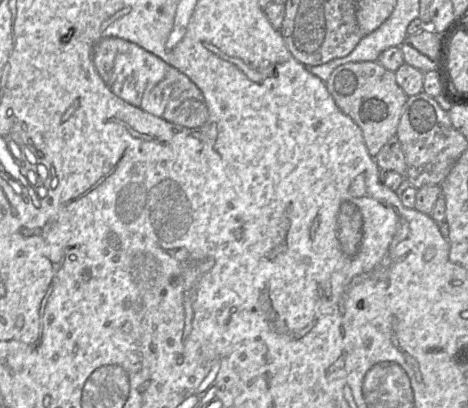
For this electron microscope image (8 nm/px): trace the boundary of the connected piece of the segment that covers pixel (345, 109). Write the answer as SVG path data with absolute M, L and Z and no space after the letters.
M377 61L350 62L337 67L326 82L326 87L340 110L362 130L368 152L374 158L387 141L396 135L398 124L408 96L396 82L395 72L387 70Z

